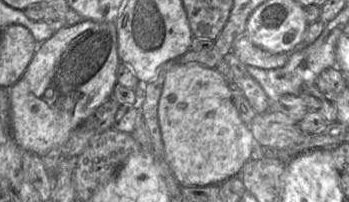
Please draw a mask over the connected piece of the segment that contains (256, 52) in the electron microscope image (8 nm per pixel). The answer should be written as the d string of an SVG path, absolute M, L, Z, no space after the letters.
M241 35L233 44L231 51L244 65L261 69L282 67L288 61L289 54L272 54L255 46L249 37Z

